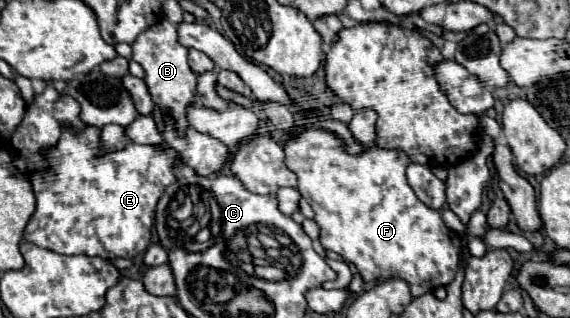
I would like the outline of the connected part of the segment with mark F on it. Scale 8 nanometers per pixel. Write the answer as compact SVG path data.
M306 121L302 131L288 137L284 143L284 155L286 167L298 177L298 191L316 213L314 221L320 227L322 247L356 265L366 283L400 277L408 283L412 297L420 297L434 291L436 287L448 285L454 279L462 255L462 239L456 231L446 227L440 211L424 205L408 185L406 167L410 159L404 155L404 151L382 149L374 143L360 151L360 155L348 155L338 135L332 135L332 131L324 131L324 127L316 127Z

